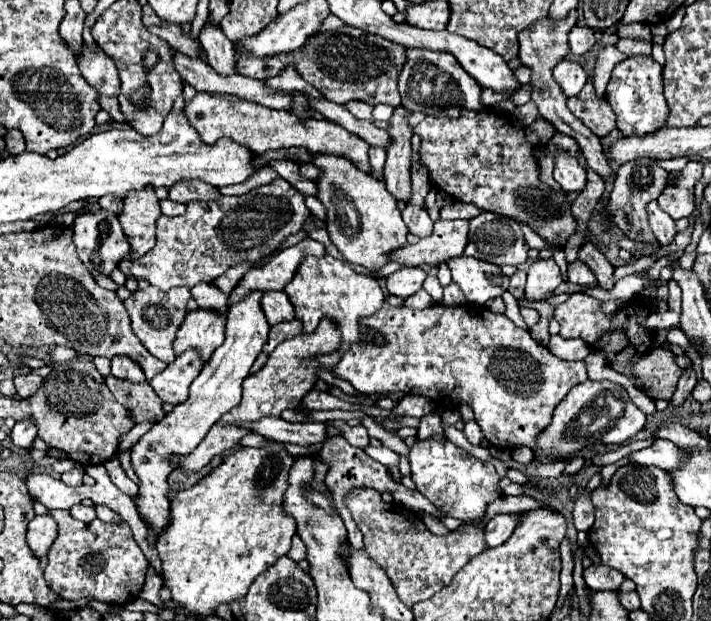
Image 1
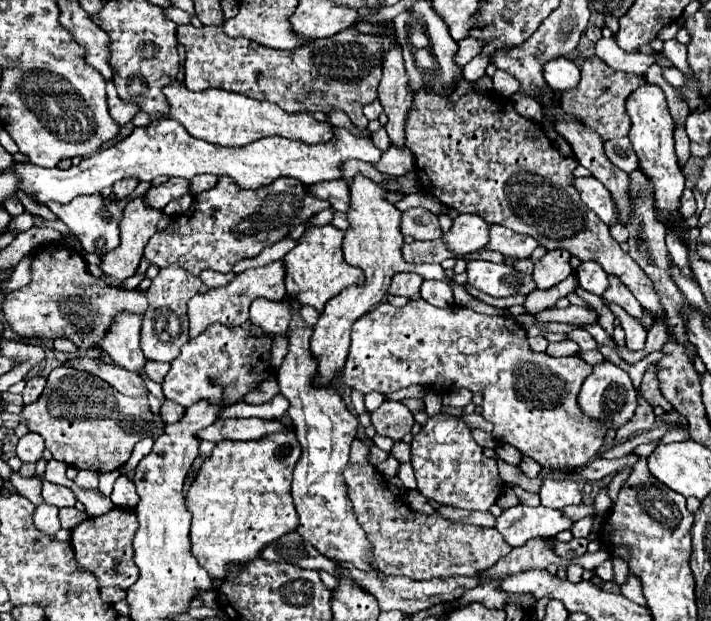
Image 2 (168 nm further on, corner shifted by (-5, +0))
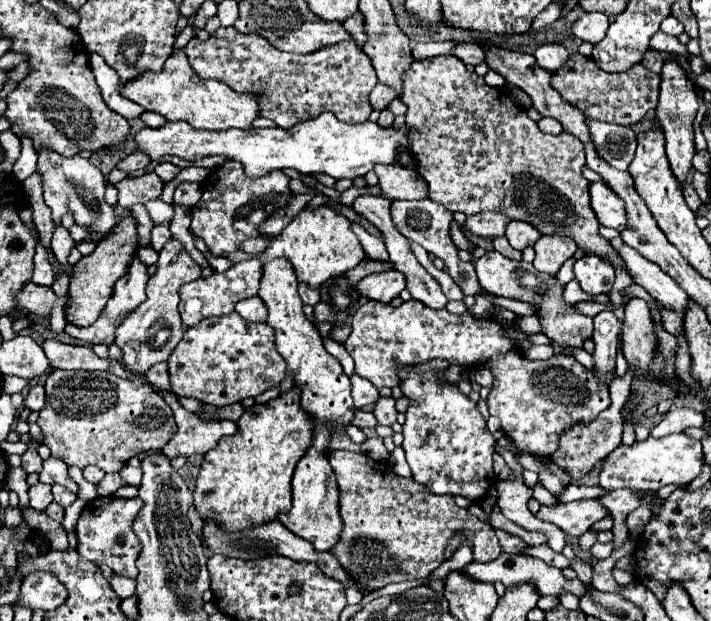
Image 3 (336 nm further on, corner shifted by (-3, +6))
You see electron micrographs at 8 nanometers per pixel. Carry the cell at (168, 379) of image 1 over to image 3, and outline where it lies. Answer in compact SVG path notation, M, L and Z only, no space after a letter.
M236 312L186 328L184 338L168 358L168 368L176 396L196 398L216 408L242 402L248 396L256 398L268 388L278 386L286 376L286 362L276 352L272 328L268 324L246 322Z

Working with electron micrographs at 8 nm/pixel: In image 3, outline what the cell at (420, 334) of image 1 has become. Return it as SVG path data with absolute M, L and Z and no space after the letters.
M418 300L390 306L382 302L364 302L352 316L352 334L346 350L354 358L354 372L370 380L376 388L398 384L396 368L400 364L422 364L434 358L446 358L458 366L484 366L494 374L490 392L490 414L498 416L502 430L526 452L542 452L550 456L558 450L560 434L574 424L588 424L610 406L608 388L600 388L592 372L588 372L572 356L556 354L548 360L530 362L514 348L516 344L502 334L496 318L476 320L470 312L454 316L448 310L426 308Z

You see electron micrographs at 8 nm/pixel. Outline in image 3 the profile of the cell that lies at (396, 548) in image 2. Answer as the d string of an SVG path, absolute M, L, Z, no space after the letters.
M334 450L328 462L340 488L342 518L340 538L330 552L356 584L380 590L392 582L426 578L444 562L444 548L456 532L462 532L474 544L476 562L488 562L502 554L492 526L456 506L454 496L436 496L412 478L394 474L390 464L374 462L360 452Z

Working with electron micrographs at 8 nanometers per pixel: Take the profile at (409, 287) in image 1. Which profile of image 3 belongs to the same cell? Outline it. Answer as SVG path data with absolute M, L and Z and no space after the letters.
M386 270L380 274L370 274L362 278L356 288L360 288L360 296L376 302L390 302L392 298L400 296L406 288L406 278L398 270Z

